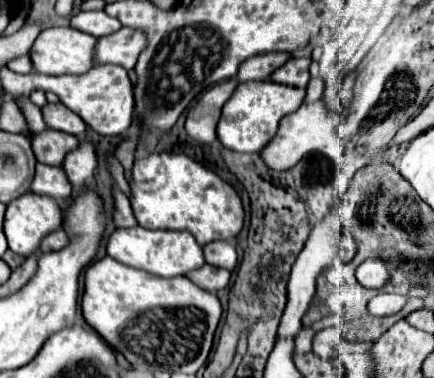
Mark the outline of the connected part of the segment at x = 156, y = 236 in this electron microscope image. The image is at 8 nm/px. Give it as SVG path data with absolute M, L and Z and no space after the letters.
M141 226L135 228L117 228L107 242L107 254L121 264L145 270L155 276L173 278L183 276L205 264L203 248L195 242L189 232L167 232L167 230L147 230Z

